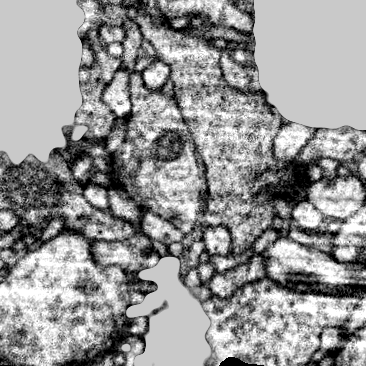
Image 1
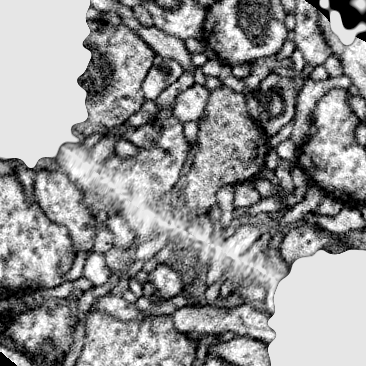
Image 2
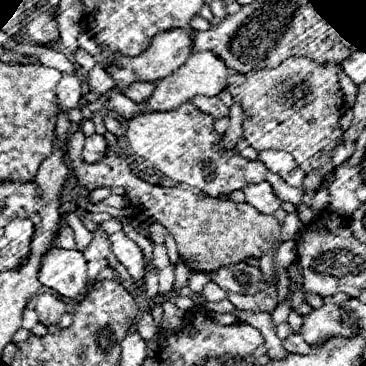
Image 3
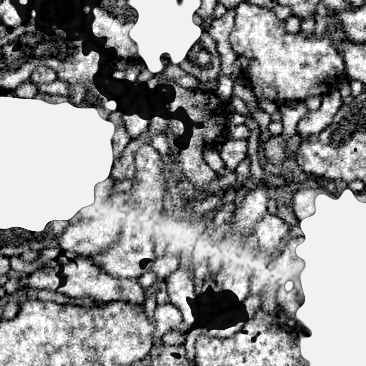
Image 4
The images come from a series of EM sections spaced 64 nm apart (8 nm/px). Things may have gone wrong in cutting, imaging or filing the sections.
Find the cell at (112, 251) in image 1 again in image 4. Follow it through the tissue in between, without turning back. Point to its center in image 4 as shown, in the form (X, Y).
(80, 279)

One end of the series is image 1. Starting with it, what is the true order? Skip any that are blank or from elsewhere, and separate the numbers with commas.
1, 3, 2, 4

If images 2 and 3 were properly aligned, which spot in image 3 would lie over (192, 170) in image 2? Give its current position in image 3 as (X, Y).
(190, 197)

